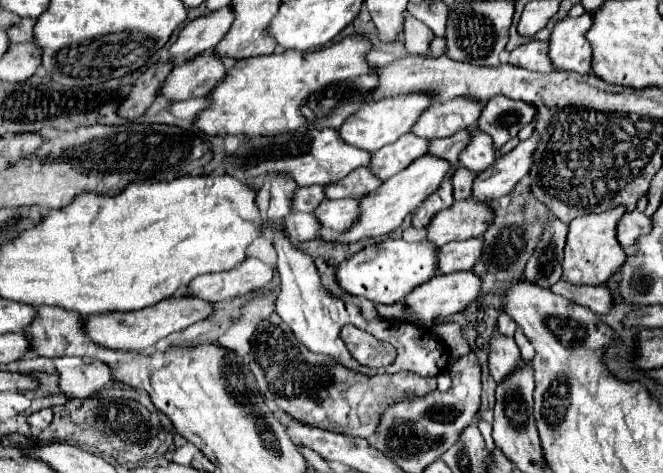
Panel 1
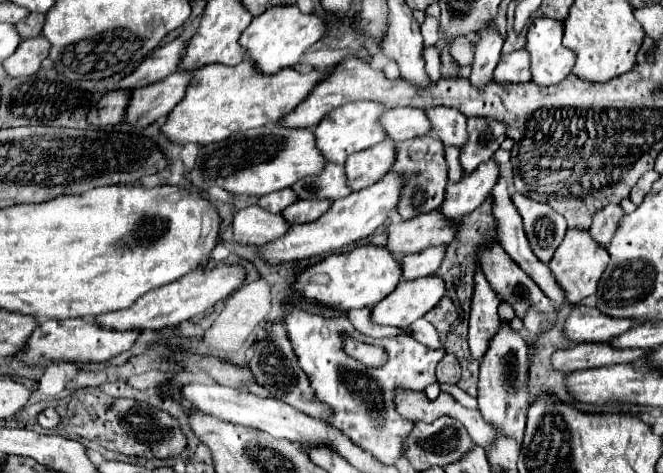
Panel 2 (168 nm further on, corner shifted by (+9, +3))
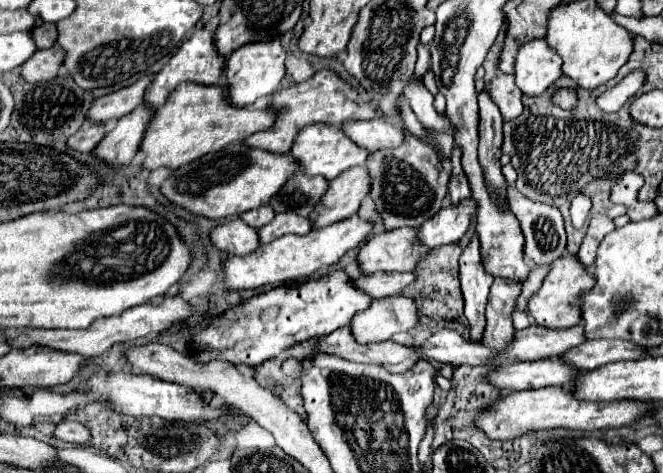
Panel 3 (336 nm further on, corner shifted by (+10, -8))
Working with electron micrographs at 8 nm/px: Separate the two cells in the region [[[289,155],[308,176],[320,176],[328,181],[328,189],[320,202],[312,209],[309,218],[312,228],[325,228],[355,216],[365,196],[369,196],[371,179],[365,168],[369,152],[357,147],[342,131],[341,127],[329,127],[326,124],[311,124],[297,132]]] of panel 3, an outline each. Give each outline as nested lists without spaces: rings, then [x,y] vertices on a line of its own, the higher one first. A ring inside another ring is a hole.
[[[311,124],[297,132],[289,155],[292,156],[295,164],[298,164],[304,174],[320,176],[326,181],[330,181],[342,172],[348,171],[349,168],[365,166],[369,152],[365,151],[364,148],[357,147],[357,144],[353,144],[352,140],[347,139],[341,127]]]
[[[365,166],[349,168],[328,181],[328,189],[307,216],[312,228],[325,228],[355,216],[369,189],[371,179]]]

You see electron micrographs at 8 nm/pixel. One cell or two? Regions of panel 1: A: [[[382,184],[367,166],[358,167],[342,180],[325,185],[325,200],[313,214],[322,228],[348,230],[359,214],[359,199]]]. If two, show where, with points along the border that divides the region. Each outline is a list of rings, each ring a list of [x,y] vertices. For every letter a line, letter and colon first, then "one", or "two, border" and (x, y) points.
A: two, border (325, 199), (346, 197), (358, 199)

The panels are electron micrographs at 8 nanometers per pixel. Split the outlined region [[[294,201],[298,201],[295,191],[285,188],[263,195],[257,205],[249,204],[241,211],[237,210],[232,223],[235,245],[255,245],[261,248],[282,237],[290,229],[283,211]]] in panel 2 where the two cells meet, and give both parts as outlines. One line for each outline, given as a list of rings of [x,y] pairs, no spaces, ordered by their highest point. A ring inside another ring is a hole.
[[[291,188],[281,189],[263,195],[259,198],[258,205],[263,209],[270,211],[270,213],[283,214],[285,209],[288,209],[289,205],[292,205],[294,201],[298,201],[298,196]]]
[[[258,204],[237,210],[232,228],[235,245],[255,245],[259,248],[282,237],[290,226],[283,214],[270,213]]]

